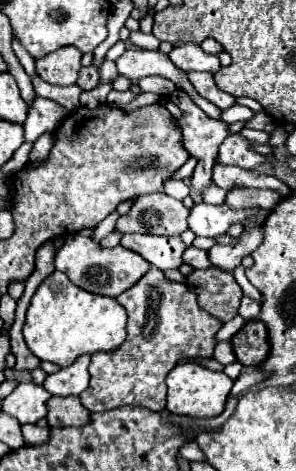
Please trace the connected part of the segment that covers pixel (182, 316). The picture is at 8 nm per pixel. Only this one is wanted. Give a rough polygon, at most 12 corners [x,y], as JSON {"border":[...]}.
{"border":[[150,268],[116,300],[120,350],[94,354],[90,412],[166,408],[168,372],[212,358],[222,322]]}

